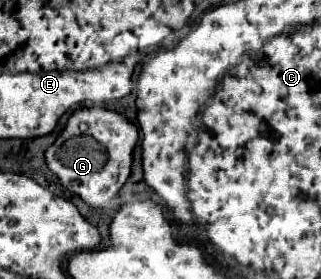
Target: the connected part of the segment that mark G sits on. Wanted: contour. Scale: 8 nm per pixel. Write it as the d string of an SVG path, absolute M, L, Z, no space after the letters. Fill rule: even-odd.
M84 108L70 116L66 128L60 132L56 142L46 150L46 162L48 162L48 168L60 178L64 188L68 188L76 196L80 196L88 206L92 206L96 210L104 210L108 214L110 210L118 208L118 190L124 186L124 182L130 176L132 152L136 148L136 142L138 142L138 130L132 122L128 122L126 116L112 112L112 110L104 110L104 108ZM80 122L88 122L86 132L80 130ZM86 140L88 142L96 140L96 144L102 144L102 146L88 146Z

